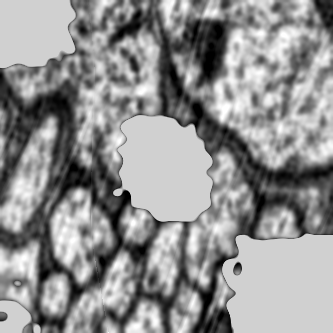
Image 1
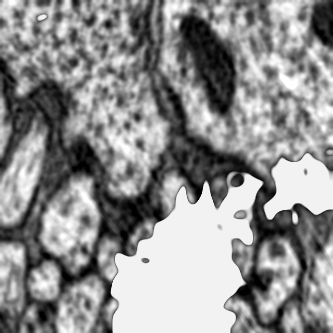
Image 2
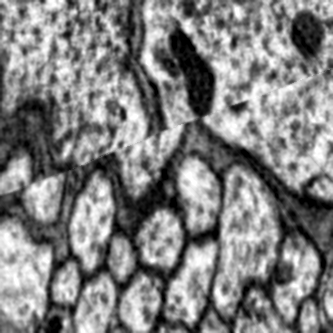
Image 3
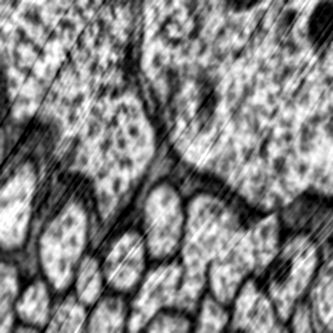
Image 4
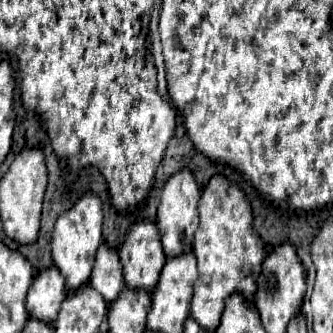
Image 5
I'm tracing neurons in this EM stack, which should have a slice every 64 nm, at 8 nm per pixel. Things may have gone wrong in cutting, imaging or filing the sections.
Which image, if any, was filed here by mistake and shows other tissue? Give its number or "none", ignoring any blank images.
none

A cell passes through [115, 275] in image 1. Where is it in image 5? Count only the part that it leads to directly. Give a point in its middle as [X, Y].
[127, 314]

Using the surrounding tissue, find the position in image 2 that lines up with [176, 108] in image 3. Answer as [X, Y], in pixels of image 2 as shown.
[195, 108]

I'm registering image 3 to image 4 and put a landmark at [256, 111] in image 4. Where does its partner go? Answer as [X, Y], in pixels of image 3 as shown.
[287, 101]

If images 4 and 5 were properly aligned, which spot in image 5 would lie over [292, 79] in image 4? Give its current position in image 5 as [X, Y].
[307, 71]

